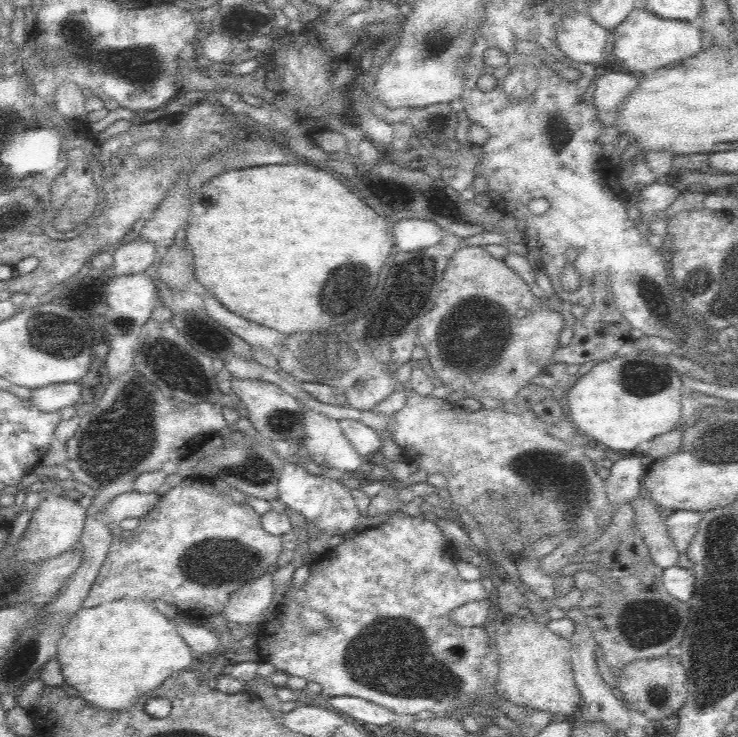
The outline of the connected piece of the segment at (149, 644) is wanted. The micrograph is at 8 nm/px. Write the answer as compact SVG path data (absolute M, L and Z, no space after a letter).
M115 600L110 603L98 606L98 608L80 608L79 612L70 620L70 624L66 626L64 630L64 636L60 638L58 642L58 650L55 659L59 661L61 668L61 673L64 684L67 689L69 689L74 694L78 694L80 698L84 698L86 702L90 702L93 706L98 706L98 708L104 708L104 710L128 710L136 704L138 698L150 694L152 690L156 690L166 678L172 676L172 672L181 671L184 669L196 666L196 662L192 659L190 655L191 648L186 644L186 641L181 637L181 634L176 630L175 626L172 626L172 619L166 618L164 614L160 614L152 604L144 604L144 602L138 602L138 600Z

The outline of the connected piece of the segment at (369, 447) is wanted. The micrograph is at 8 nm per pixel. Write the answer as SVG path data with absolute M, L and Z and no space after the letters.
M340 419L339 425L344 436L361 458L367 458L374 452L382 450L382 439L385 436L373 428L352 419Z

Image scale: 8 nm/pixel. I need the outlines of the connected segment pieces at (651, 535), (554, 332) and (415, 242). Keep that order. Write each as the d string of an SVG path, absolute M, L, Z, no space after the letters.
M639 496L631 506L634 508L634 527L642 533L654 563L661 569L676 565L679 552L668 532L665 520L660 518L660 509L652 500Z
M464 245L456 252L449 256L448 264L443 272L442 280L437 299L433 308L420 320L417 336L419 337L422 348L426 351L425 357L430 361L428 366L429 371L437 381L437 384L449 387L451 390L466 390L470 397L475 399L485 398L501 401L512 399L517 396L517 393L525 387L531 387L531 380L544 374L543 368L548 366L550 358L554 356L554 352L559 348L560 333L566 324L563 314L552 312L547 307L539 307L540 300L530 291L531 285L526 284L518 273L508 267L504 260L495 258L484 247Z
M400 220L391 233L400 252L414 252L438 244L444 230L431 220Z

